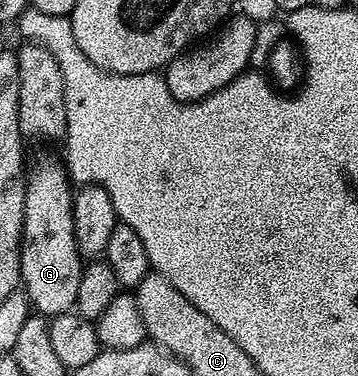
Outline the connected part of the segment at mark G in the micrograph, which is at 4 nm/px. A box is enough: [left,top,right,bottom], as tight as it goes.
[20,158,82,316]

